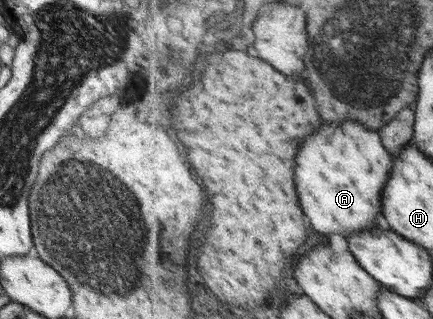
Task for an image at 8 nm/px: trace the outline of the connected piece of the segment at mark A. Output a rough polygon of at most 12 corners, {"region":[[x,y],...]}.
{"region":[[323,125],[297,155],[311,225],[384,224],[394,164],[378,129]]}

